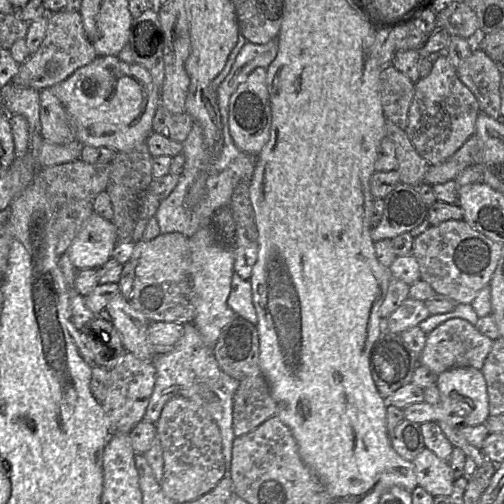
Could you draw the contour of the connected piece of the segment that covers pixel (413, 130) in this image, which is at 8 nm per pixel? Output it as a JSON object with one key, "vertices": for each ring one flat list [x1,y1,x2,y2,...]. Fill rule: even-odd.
{"vertices":[[447,56,433,62,428,77,415,82,414,96,408,112,405,129,418,154,431,165,446,161,476,131,476,119,480,113,473,93,460,81]]}

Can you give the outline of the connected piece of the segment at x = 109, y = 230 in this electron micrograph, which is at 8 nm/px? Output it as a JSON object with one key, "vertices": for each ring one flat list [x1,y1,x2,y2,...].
{"vertices":[[92,213,67,249,72,265,78,269,96,269,112,258,117,245,115,225]]}

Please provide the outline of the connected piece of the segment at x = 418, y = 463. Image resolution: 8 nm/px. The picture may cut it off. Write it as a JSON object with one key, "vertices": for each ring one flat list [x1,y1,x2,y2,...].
{"vertices":[[424,448,412,463,419,486,434,497,452,494,455,477,445,460,440,459,428,448]]}

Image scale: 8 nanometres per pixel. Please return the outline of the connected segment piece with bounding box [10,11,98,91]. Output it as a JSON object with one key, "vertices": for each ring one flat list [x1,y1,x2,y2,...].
{"vertices":[[57,11,48,14,48,28,43,42,38,50,29,55,21,64,19,72,12,78,10,84,30,87,39,91,49,89,97,57,84,31,80,12]]}

